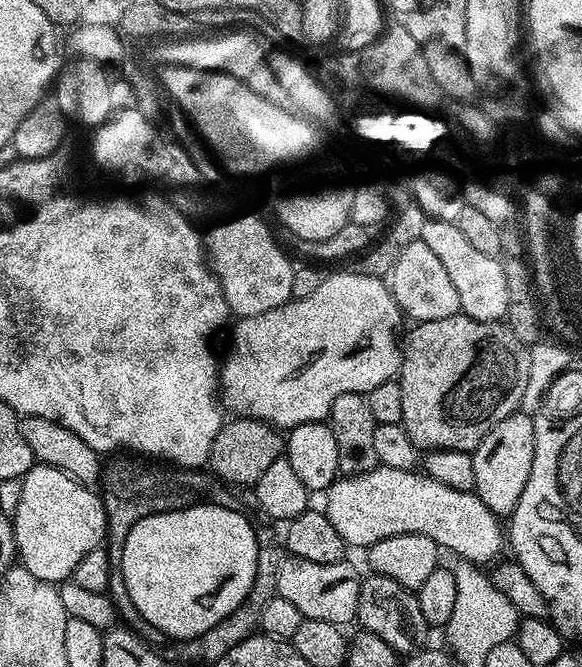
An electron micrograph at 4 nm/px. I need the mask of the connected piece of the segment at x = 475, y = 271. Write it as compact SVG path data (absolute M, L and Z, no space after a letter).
M425 219L420 240L430 248L431 253L442 262L451 284L458 290L460 311L463 315L474 318L478 322L491 324L503 321L508 312L508 303L512 300L512 292L508 289L508 272L499 263L497 257L482 254L466 239L466 234L455 223L433 219Z

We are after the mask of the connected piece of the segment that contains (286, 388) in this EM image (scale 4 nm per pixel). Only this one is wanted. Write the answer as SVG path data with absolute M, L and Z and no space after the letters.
M359 270L325 275L310 298L291 299L266 314L241 316L235 321L228 357L223 357L220 365L219 399L237 417L265 420L281 430L327 421L334 398L351 392L366 394L399 373L402 348L398 336L396 340L396 327L400 318L402 311L381 277L366 276Z

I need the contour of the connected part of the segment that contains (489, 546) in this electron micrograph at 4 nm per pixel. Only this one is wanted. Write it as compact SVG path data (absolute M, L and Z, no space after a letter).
M378 466L358 476L341 475L328 487L326 499L328 520L353 549L367 549L368 545L394 534L426 534L445 553L453 552L460 556L456 558L470 564L488 566L506 548L501 521L475 492L450 490L450 486L442 486L442 482L420 470L407 472Z

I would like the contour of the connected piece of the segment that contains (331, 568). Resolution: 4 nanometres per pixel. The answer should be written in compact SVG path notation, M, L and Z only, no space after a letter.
M289 555L287 559L281 562L280 569L276 572L275 591L282 598L286 598L286 602L294 602L303 619L341 626L348 626L348 623L356 620L362 576L361 573L356 573L354 565L348 564L349 562L338 564L306 562L306 558L293 555Z

